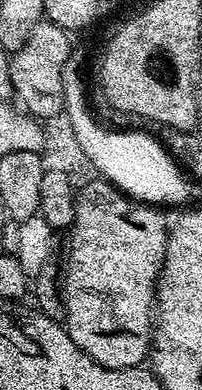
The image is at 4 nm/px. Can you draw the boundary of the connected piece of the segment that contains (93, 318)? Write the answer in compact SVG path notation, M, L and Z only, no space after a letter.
M94 179L88 185L79 185L75 194L75 218L69 230L69 248L67 250L67 273L63 277L63 315L65 328L68 335L101 367L110 369L134 369L142 366L148 360L151 351L151 338L153 336L153 310L155 304L155 286L159 284L159 272L163 269L165 259L165 247L167 246L168 218L163 218L158 208L154 205L146 205L144 201L134 201L126 193L121 192L116 185L102 179Z

